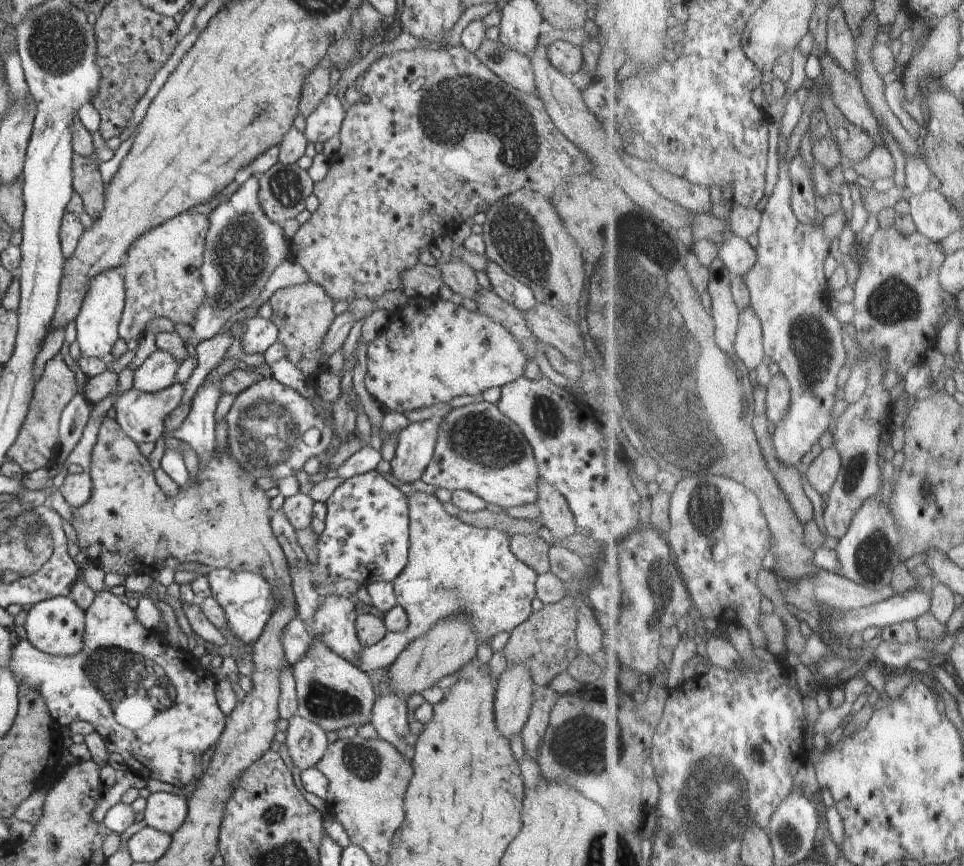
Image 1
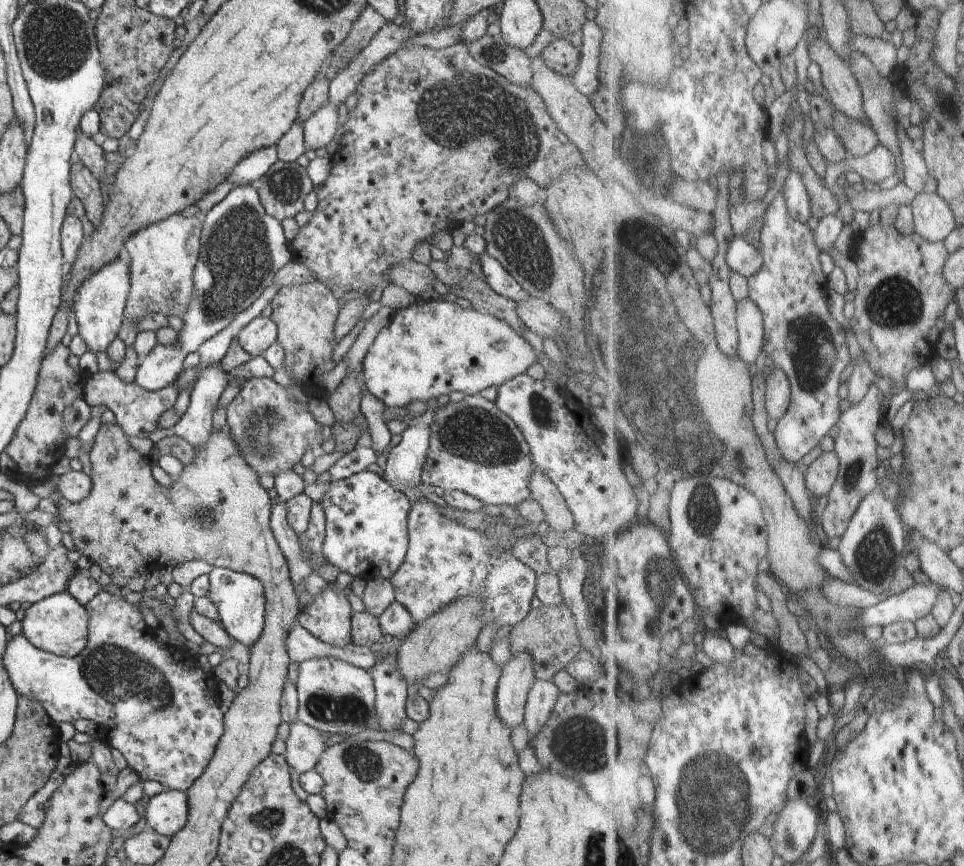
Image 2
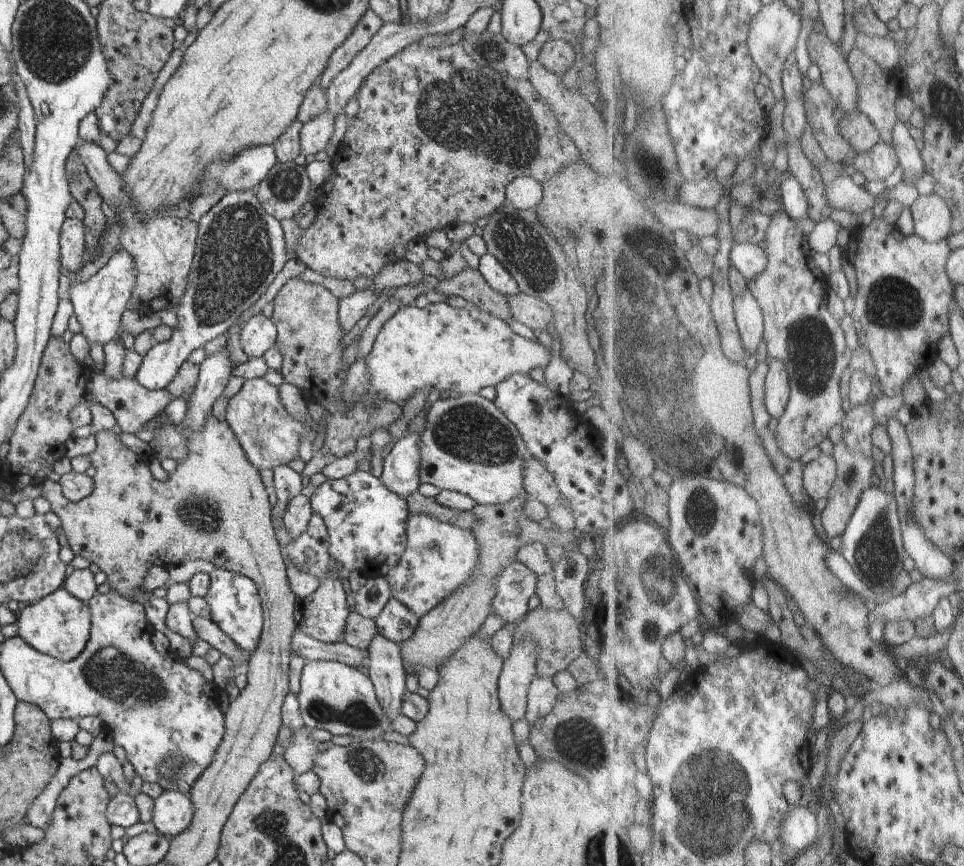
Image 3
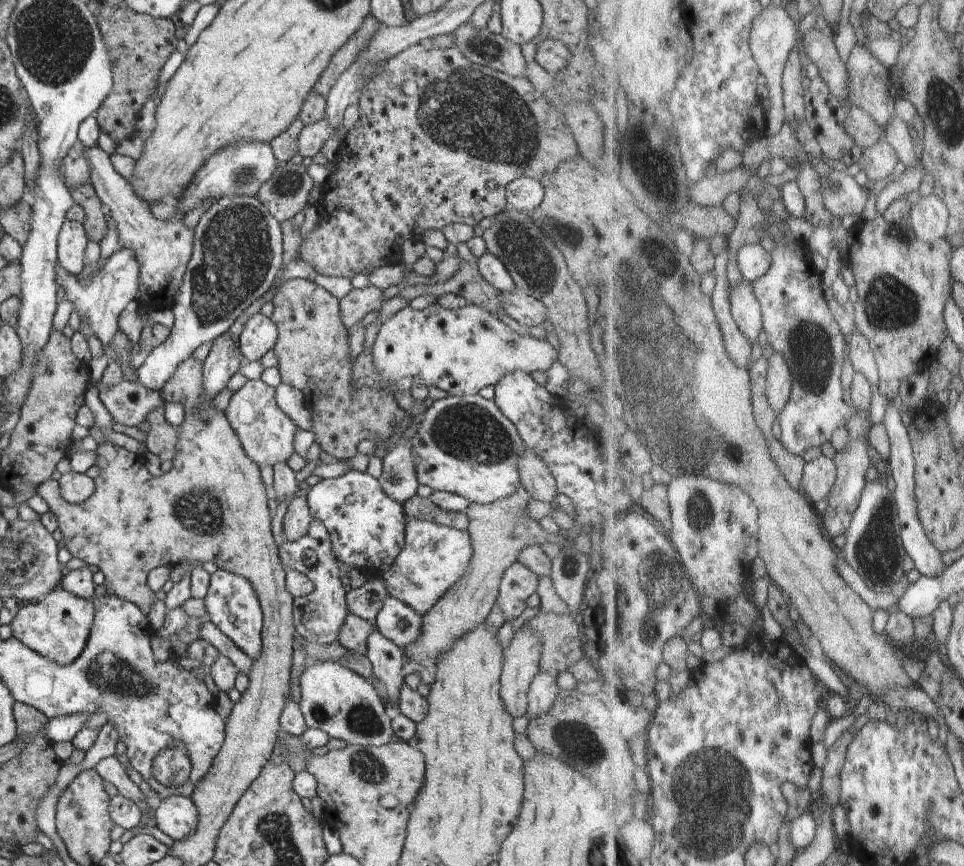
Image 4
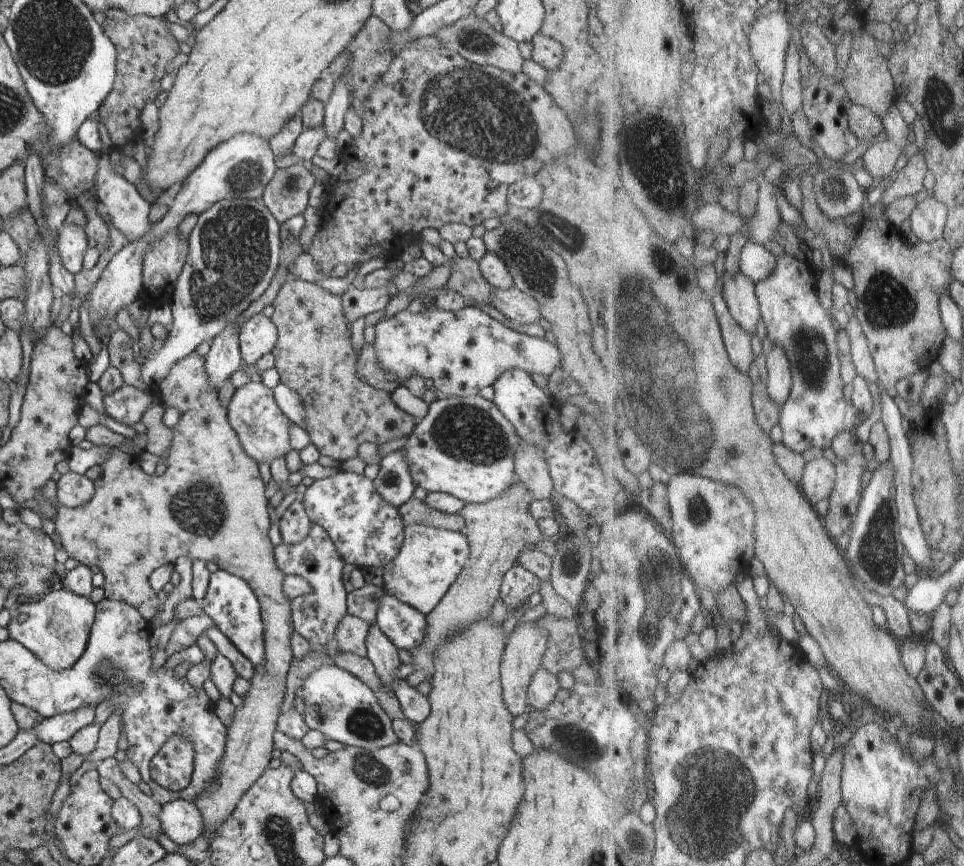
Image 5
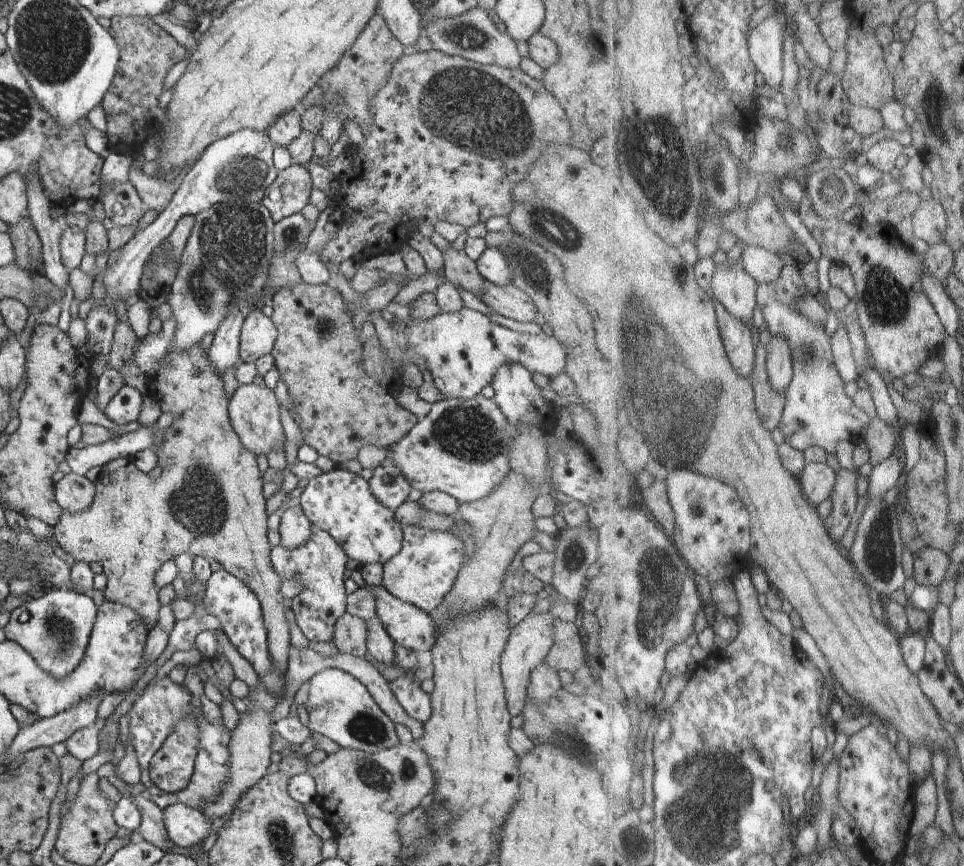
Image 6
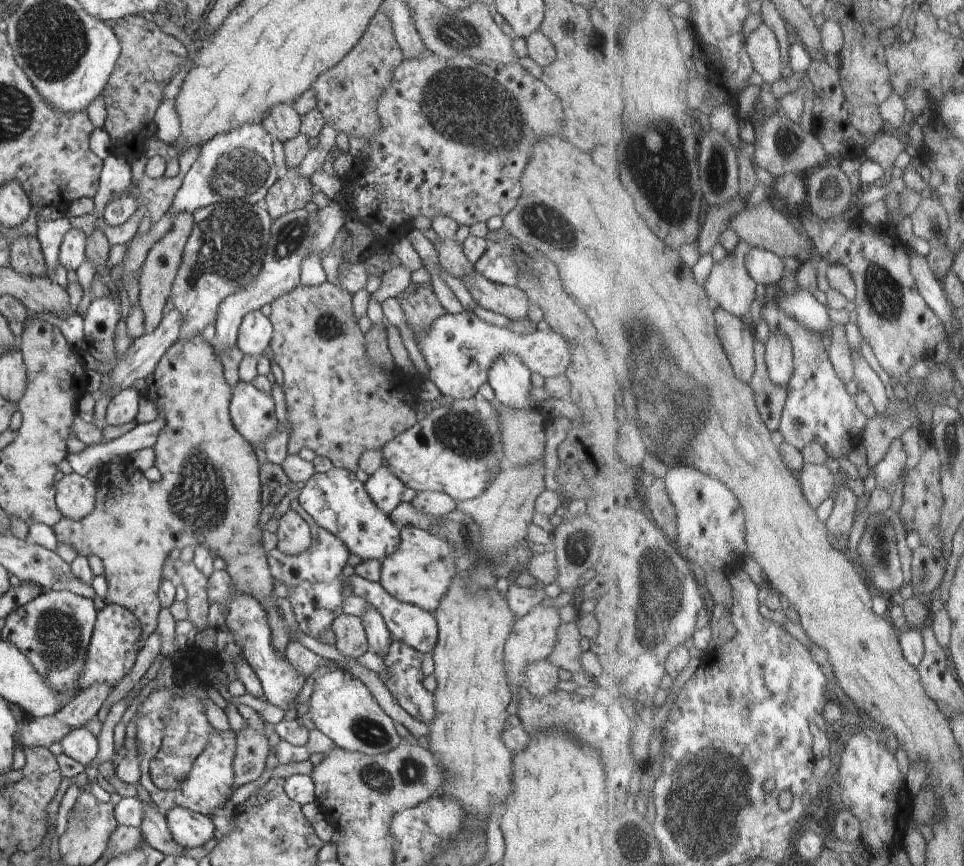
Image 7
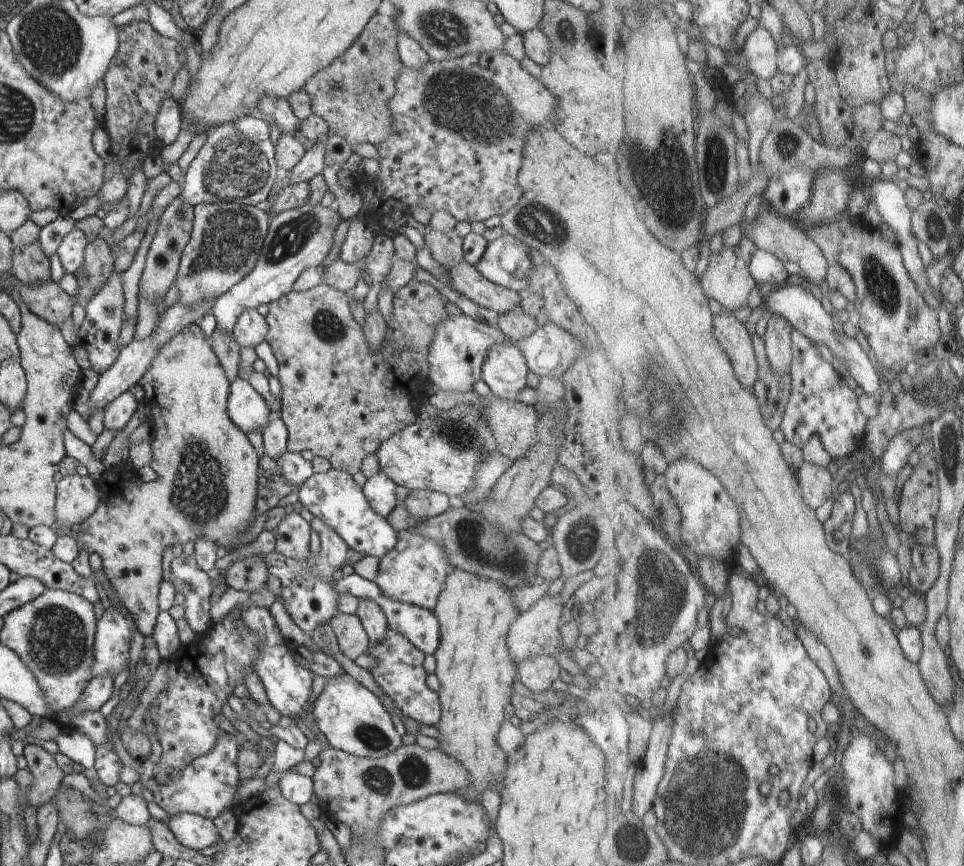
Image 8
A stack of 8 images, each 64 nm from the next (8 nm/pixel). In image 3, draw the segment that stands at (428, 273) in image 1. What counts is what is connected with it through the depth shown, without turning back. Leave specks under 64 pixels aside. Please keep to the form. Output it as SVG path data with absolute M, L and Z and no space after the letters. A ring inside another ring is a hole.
M404 258L383 266L382 270L373 276L373 284L379 291L394 286L412 286L421 282L424 275L420 266Z

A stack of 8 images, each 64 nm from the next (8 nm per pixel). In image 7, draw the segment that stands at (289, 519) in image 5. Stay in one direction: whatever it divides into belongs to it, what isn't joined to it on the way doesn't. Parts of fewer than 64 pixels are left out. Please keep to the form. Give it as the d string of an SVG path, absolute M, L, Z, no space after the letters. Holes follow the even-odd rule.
M288 509L280 517L277 529L277 548L283 552L285 557L293 557L301 552L306 552L306 548L312 546L307 516L302 512Z

